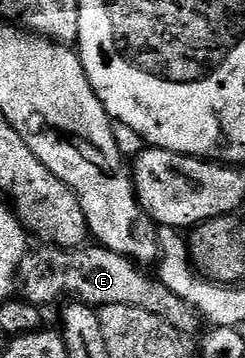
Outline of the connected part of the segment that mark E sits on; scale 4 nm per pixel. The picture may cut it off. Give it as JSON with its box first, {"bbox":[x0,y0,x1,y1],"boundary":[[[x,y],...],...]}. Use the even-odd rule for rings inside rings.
{"bbox":[17,244,201,336],"boundary":[[[87,244],[77,250],[58,248],[32,249],[23,258],[17,275],[17,290],[22,301],[46,308],[64,300],[84,302],[87,306],[131,306],[134,310],[153,312],[184,336],[190,336],[201,325],[200,317],[185,300],[175,296],[158,277],[142,274],[140,267],[120,254],[98,244]]]}

